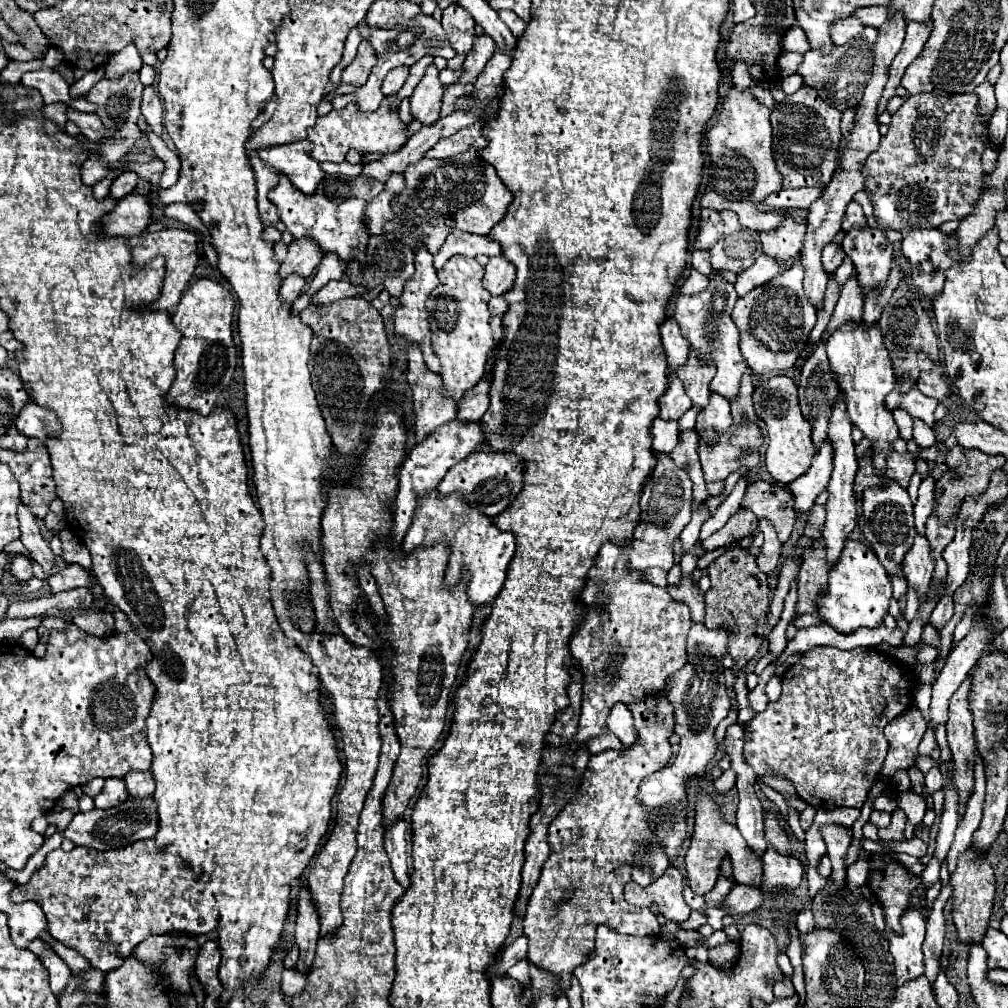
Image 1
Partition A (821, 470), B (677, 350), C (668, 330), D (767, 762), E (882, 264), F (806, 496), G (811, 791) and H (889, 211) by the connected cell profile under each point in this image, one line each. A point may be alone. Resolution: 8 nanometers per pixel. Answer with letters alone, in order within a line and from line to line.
A F
B C
D G
E
H

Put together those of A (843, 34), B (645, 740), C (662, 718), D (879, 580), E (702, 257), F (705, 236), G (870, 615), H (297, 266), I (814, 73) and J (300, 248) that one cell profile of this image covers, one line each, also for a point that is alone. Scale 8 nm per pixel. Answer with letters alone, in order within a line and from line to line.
A
B C
D G
E
F
H J
I

